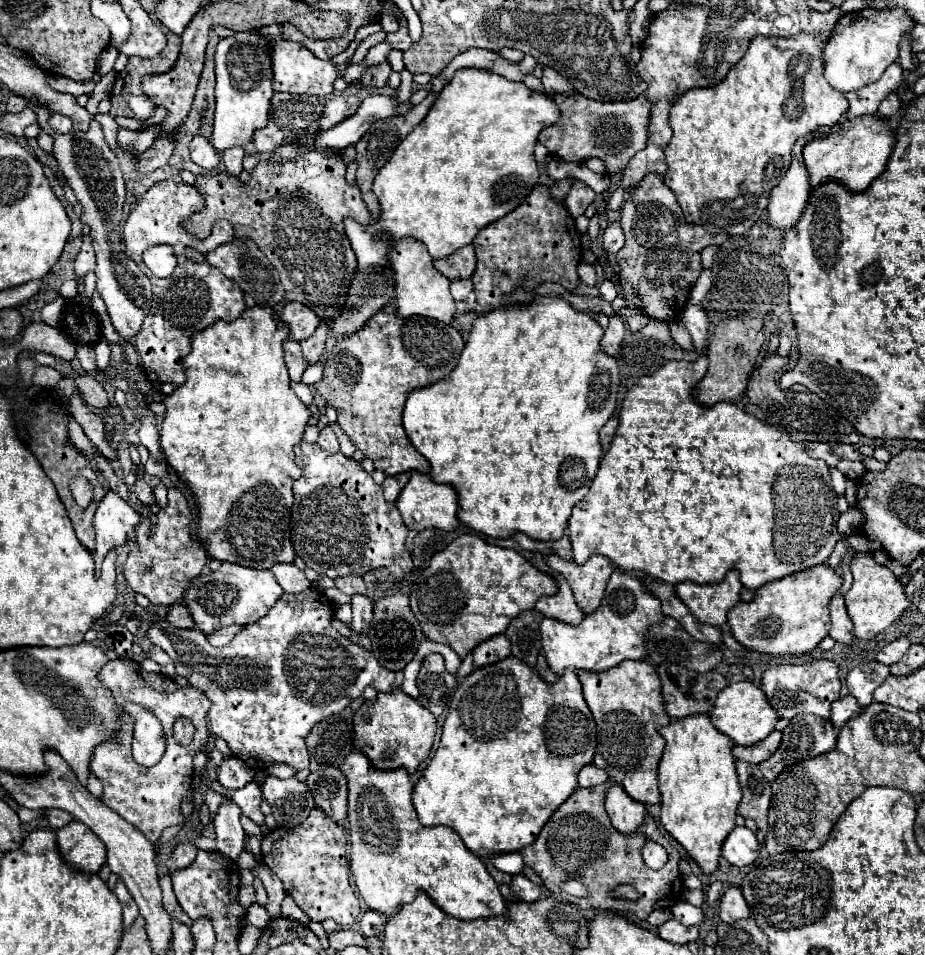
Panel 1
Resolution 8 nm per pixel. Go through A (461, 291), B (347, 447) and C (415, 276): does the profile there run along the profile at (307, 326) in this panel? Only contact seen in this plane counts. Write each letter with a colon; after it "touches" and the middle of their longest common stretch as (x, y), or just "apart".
A: apart
B: apart
C: apart

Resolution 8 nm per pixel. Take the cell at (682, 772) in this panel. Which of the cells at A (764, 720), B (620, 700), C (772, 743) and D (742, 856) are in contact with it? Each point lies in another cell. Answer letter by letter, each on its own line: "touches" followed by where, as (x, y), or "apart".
A: touches (720, 731)
B: touches (660, 757)
C: touches (732, 753)
D: touches (725, 838)

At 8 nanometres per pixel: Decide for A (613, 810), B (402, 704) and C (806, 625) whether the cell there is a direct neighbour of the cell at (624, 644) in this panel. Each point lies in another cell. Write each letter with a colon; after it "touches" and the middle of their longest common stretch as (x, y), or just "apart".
A: apart
B: apart
C: apart

